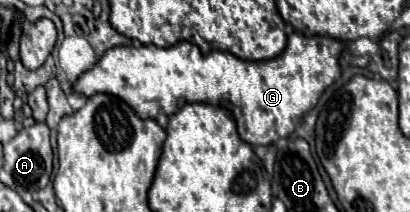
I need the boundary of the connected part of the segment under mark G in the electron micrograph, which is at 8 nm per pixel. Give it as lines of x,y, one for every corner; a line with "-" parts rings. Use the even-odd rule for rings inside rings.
290,34
288,44
282,50
280,56
272,60
260,60
260,62
248,62
232,56
230,52
214,50
210,54
202,54
200,48
192,42
178,42
170,48
158,48
154,44
148,46
116,46
110,48
92,70
84,72
76,82
74,90
82,92
86,96
94,96
98,92
114,94
122,100
126,100
134,112
140,118
156,118
158,114
172,116
176,114
186,102
206,102
228,108
238,124
238,134
244,142
252,146
268,146
270,142
276,142
278,138
286,138
294,132
300,118
310,112
320,94
340,76
338,56
342,54
344,44
332,38
324,36
302,36
302,34

